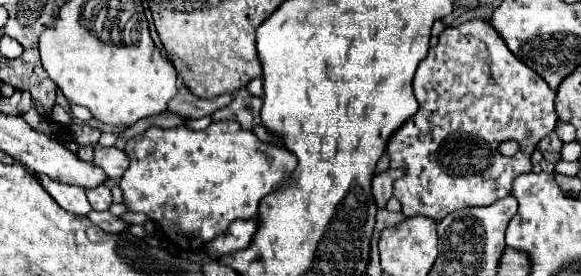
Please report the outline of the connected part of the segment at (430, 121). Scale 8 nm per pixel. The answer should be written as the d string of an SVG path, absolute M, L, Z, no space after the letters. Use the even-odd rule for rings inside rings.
M470 19L458 27L446 27L438 45L430 49L428 57L420 63L414 77L414 89L420 109L392 133L386 145L390 169L406 169L406 175L394 183L394 197L402 203L404 217L428 215L440 221L452 211L482 205L488 207L510 195L512 181L518 175L532 171L530 157L536 143L558 123L554 107L556 93L540 75L512 55L504 39L486 19ZM508 139L520 143L520 151L512 157L504 157L498 151L500 143Z

